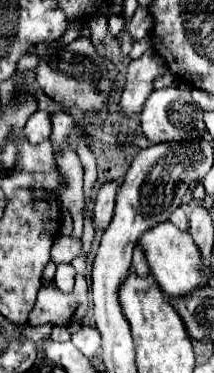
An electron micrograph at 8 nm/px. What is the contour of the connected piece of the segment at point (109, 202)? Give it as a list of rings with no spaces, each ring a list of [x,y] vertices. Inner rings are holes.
[[[105,183],[99,189],[99,195],[95,199],[95,209],[93,209],[93,223],[97,231],[105,231],[107,225],[111,223],[113,207],[115,207],[115,193],[117,193],[117,187],[113,183]]]

